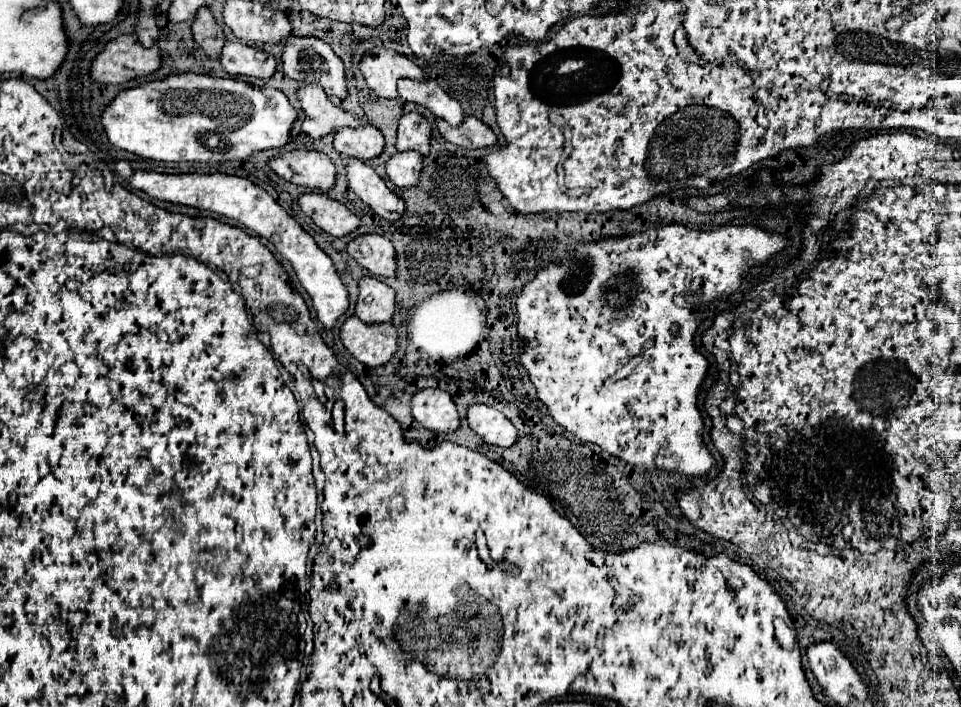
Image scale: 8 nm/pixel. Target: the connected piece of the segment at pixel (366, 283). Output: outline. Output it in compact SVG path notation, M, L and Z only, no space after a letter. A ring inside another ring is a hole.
M363 276L359 280L359 298L355 304L355 314L363 322L391 322L395 312L395 292L391 286L379 282L377 278Z

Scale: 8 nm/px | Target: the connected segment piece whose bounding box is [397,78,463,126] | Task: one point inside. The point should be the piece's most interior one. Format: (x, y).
(427, 93)

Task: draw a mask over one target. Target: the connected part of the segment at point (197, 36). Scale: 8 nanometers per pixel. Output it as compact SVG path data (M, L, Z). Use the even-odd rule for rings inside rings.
M205 6L197 10L197 16L191 24L191 32L193 32L193 40L203 48L207 56L211 58L219 56L219 50L225 44L225 34L223 34L223 28L215 22L213 14Z

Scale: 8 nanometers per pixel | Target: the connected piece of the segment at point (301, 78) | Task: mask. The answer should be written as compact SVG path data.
M287 36L283 50L281 50L281 60L283 60L283 72L297 80L297 82L317 82L323 86L323 90L329 96L347 96L347 84L345 84L345 72L343 72L343 62L341 58L331 50L331 46L315 36Z

